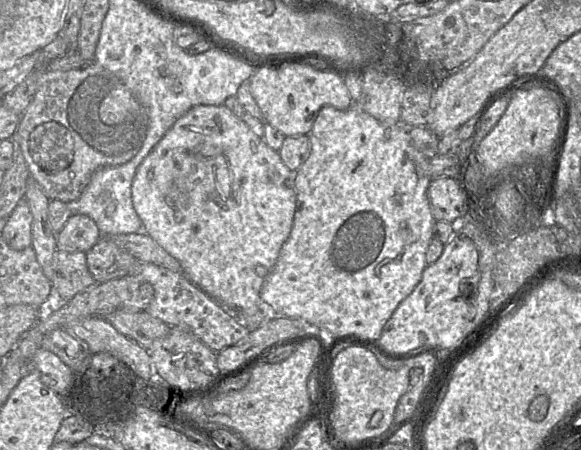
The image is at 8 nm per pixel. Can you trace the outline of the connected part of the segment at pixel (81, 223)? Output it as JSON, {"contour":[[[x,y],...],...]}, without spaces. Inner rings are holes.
{"contour":[[[72,214],[63,229],[57,234],[60,251],[89,252],[103,235],[96,222],[84,214]]]}

